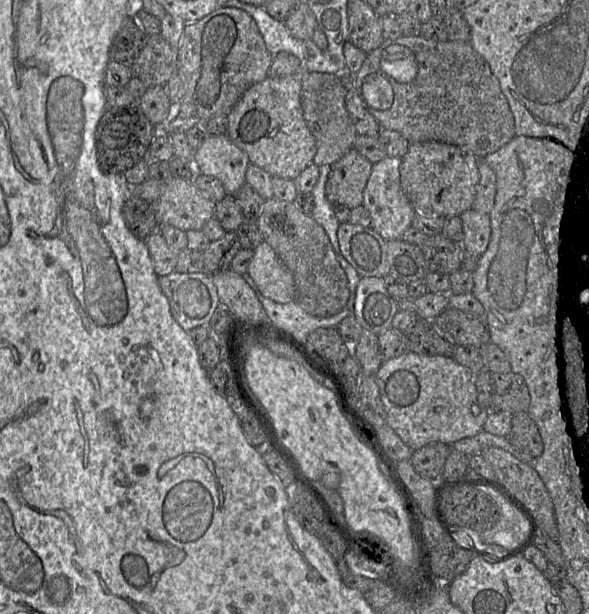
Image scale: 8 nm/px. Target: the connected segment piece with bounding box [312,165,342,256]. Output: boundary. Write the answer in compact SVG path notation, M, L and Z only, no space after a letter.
M331 165L319 166L319 179L312 190L312 195L315 200L312 217L326 231L337 256L342 254L338 242L338 228L340 223L334 214L333 205L330 204L325 196L325 185L330 170Z

